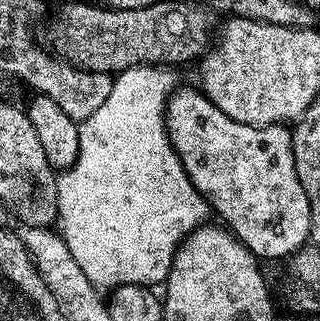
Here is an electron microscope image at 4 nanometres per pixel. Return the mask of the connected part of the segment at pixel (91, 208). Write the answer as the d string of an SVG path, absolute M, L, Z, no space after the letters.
M163 66L128 67L120 72L113 80L107 101L80 124L79 157L75 165L57 177L59 234L67 249L71 249L71 257L75 257L79 269L87 273L87 281L102 293L123 285L153 287L164 284L173 268L178 247L211 215L209 204L195 189L175 149L169 144L165 104L179 86L173 71L176 70Z

